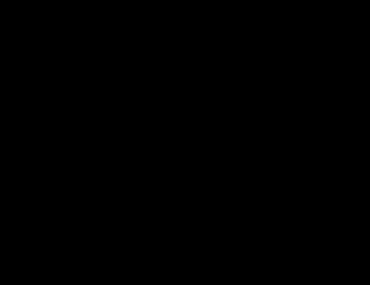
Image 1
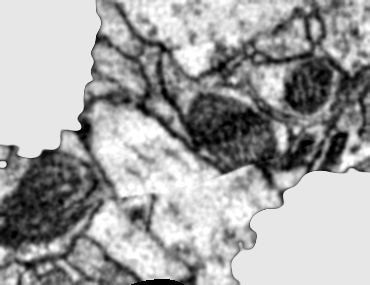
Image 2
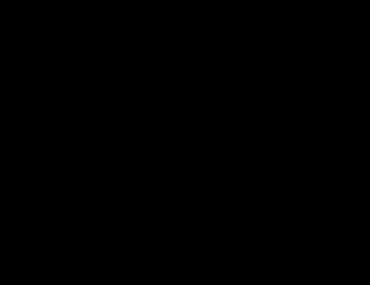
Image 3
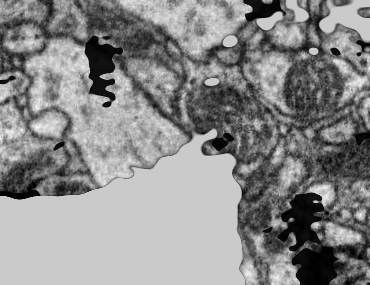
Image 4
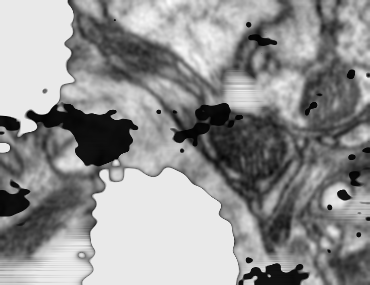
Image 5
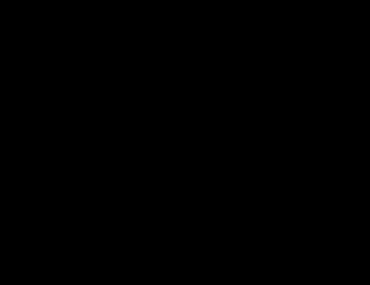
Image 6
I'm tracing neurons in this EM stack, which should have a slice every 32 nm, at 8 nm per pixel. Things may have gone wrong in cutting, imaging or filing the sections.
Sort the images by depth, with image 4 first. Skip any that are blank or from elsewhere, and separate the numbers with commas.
4, 5, 2

